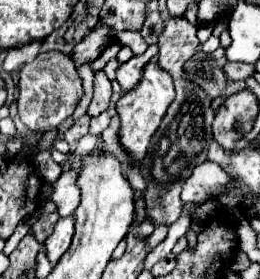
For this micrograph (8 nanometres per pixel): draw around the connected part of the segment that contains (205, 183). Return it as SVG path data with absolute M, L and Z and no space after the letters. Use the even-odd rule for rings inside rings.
M205 161L197 165L191 177L185 181L181 199L185 203L203 203L209 195L219 197L227 181L229 181L229 175L217 163Z

